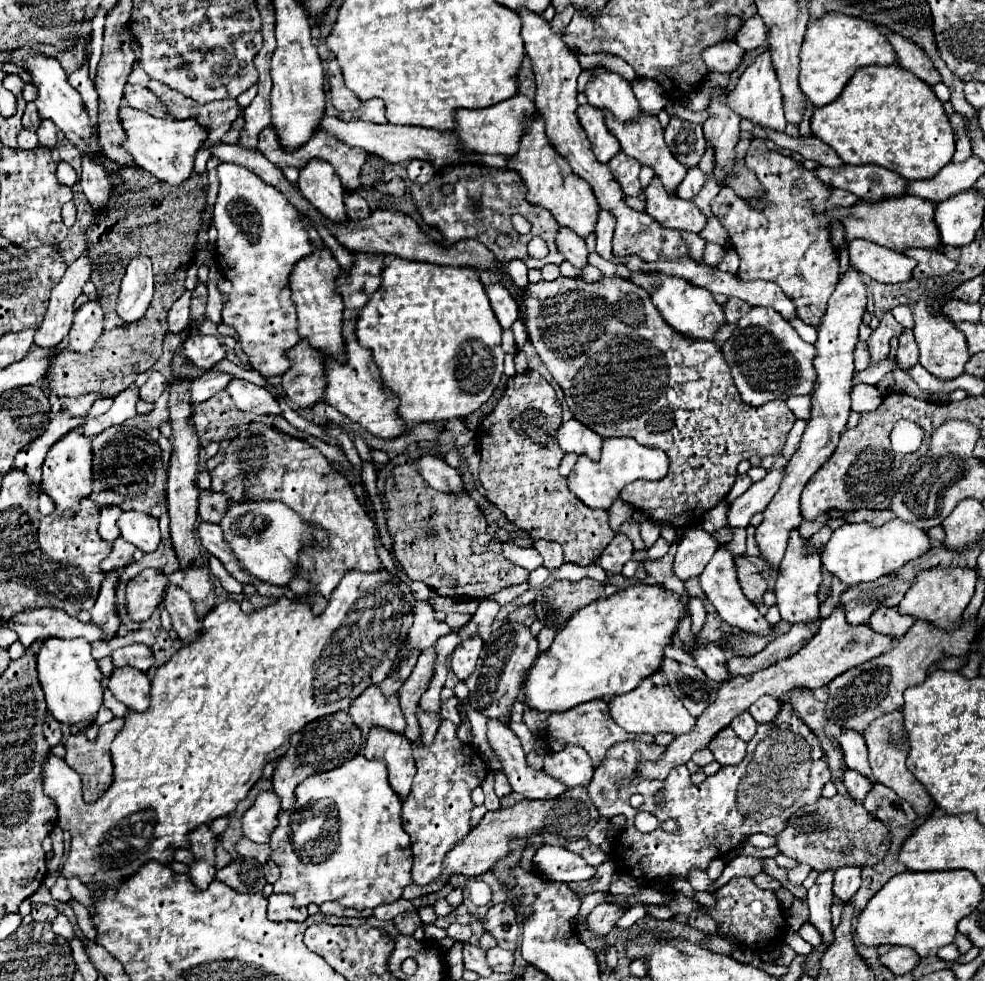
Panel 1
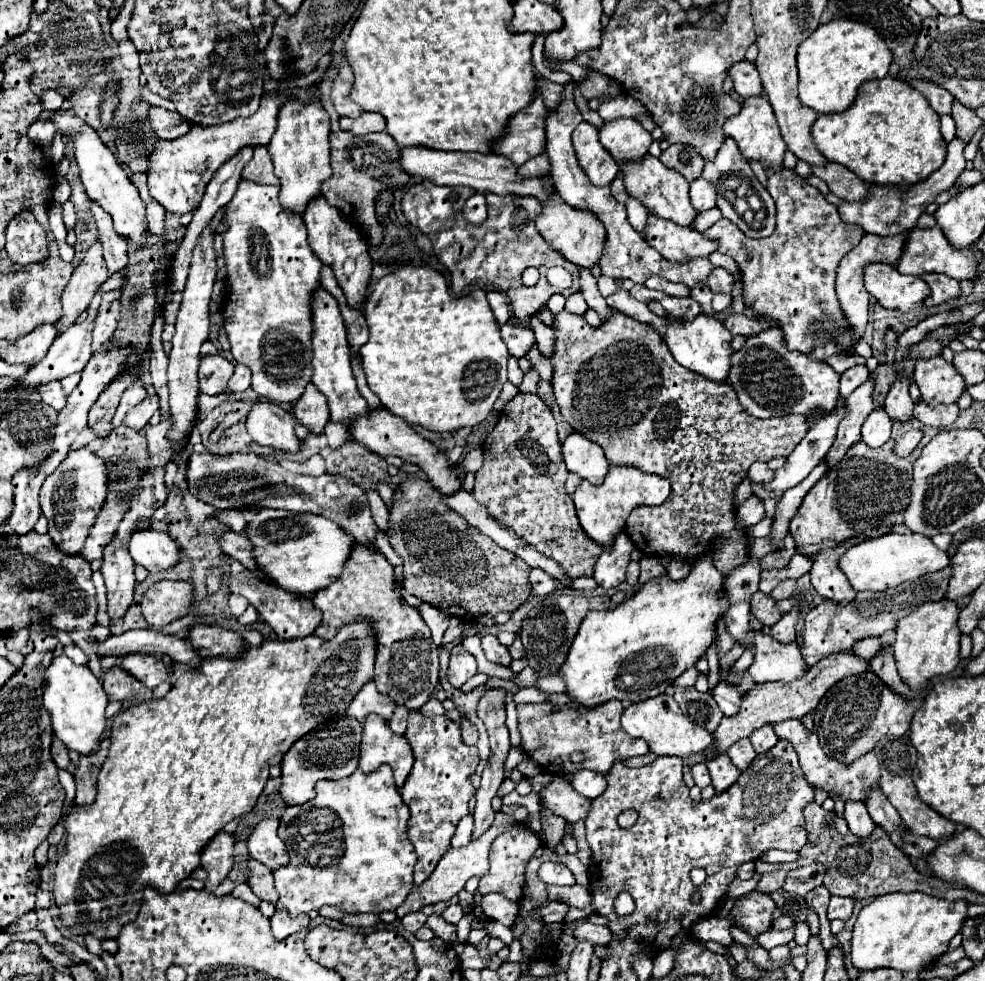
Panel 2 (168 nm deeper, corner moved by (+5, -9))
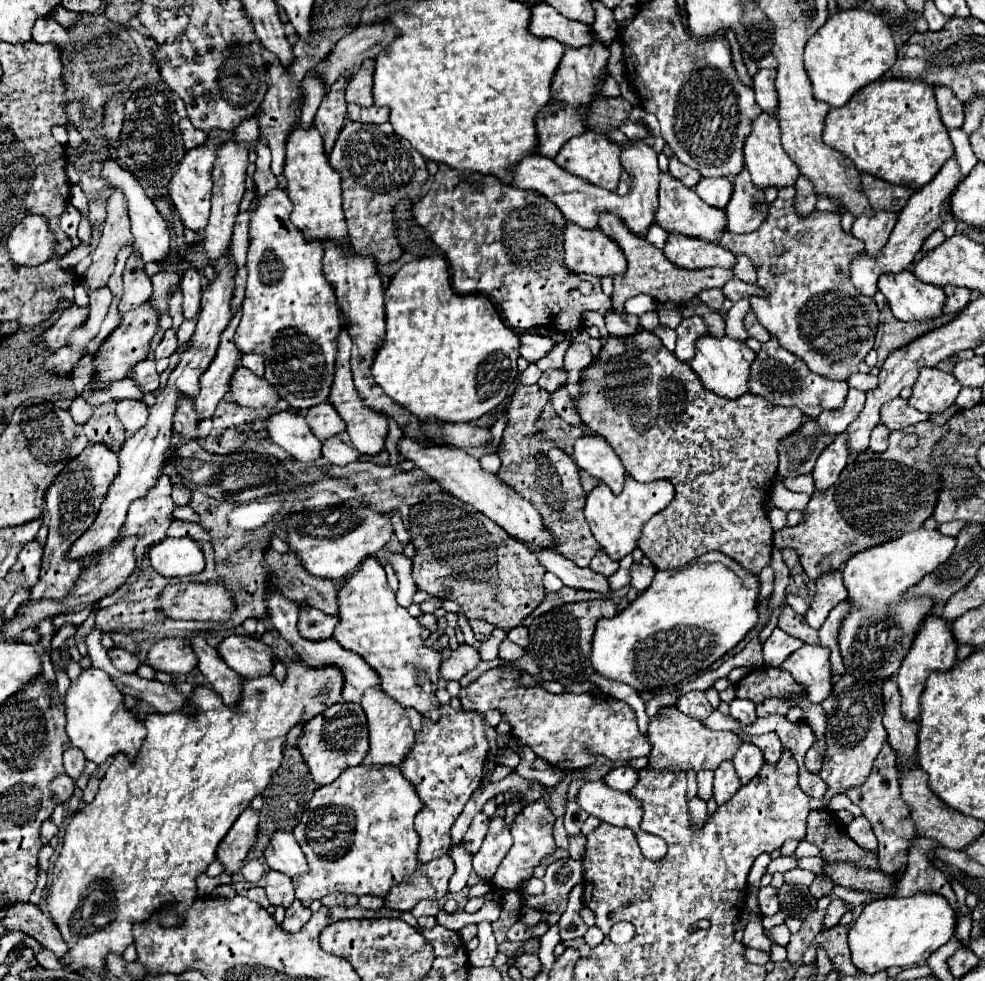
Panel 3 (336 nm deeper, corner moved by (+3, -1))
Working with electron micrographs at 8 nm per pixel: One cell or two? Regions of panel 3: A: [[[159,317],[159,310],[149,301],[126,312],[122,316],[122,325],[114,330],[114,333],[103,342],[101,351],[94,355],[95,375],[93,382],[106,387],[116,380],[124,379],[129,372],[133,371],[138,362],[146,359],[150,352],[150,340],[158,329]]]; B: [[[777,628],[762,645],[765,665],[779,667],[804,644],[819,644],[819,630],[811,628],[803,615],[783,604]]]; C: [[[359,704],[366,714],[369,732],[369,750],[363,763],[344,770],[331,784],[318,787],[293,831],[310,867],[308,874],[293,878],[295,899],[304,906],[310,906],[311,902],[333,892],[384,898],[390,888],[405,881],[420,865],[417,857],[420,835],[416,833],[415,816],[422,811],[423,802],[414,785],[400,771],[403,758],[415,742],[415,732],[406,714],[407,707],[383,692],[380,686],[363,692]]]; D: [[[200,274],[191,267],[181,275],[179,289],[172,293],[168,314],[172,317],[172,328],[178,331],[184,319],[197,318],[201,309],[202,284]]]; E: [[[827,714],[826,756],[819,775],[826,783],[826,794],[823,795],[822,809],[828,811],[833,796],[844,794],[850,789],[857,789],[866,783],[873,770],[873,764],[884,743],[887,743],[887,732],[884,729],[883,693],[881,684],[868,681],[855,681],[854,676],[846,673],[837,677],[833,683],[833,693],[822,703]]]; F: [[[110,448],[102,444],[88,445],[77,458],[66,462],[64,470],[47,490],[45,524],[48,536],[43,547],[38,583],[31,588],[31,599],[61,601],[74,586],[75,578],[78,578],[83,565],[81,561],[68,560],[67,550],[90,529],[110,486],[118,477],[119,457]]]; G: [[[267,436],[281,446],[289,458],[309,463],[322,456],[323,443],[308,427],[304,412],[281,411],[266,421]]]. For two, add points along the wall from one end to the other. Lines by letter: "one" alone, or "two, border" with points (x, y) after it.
A: one
B: two, border (777, 627), (794, 637), (798, 637), (805, 643)
C: two, border (363, 762), (365, 765), (391, 764), (399, 767)
D: two, border (180, 288), (182, 314), (185, 318)
E: one
F: one
G: one

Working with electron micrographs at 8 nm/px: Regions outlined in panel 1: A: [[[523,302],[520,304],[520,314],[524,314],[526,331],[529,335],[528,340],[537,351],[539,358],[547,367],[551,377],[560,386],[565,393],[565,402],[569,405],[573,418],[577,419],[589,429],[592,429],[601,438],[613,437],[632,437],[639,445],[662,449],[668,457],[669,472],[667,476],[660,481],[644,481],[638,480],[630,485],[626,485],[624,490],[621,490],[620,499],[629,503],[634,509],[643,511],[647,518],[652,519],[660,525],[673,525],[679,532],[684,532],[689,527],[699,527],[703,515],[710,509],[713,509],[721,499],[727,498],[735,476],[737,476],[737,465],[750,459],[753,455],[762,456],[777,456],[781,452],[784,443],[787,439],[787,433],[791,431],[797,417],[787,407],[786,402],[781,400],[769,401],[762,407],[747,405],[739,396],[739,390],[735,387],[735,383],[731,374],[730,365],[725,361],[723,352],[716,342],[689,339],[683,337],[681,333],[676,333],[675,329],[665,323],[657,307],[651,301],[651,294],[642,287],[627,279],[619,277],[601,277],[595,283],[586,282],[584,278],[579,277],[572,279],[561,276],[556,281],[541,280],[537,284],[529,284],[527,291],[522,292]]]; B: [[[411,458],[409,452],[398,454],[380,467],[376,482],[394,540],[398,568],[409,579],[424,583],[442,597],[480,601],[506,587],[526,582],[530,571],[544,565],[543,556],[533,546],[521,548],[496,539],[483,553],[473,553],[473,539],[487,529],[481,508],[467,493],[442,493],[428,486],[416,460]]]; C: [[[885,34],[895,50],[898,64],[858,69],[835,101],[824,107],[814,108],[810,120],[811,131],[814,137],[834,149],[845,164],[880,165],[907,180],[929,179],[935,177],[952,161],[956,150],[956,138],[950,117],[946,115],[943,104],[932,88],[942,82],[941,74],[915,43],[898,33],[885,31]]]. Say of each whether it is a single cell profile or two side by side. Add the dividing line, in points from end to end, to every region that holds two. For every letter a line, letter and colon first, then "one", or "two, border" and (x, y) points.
A: one
B: two, border (502, 542), (501, 553), (514, 564), (519, 564), (529, 571)
C: two, border (898, 63), (914, 74), (931, 86)

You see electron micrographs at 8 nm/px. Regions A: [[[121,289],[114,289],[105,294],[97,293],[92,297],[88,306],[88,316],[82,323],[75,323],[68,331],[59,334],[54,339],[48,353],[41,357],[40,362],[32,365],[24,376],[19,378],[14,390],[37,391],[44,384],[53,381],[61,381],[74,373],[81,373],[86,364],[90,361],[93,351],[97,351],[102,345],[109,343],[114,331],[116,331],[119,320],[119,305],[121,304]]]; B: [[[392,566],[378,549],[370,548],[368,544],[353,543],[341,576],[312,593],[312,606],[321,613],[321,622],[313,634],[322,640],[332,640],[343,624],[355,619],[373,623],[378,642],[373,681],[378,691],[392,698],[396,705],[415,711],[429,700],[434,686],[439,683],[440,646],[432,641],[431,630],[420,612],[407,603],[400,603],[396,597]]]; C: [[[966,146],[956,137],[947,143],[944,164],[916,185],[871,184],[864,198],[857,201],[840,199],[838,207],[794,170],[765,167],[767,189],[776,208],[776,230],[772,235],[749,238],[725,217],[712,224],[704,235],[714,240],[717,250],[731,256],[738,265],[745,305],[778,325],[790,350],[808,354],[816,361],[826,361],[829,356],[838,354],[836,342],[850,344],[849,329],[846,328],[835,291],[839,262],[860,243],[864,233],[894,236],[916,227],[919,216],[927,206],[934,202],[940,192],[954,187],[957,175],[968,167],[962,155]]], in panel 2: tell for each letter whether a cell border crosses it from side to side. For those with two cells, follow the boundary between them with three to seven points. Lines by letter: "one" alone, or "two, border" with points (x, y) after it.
A: two, border (101, 294), (92, 320), (90, 347), (93, 350)
B: one
C: two, border (837, 207), (837, 212), (844, 221), (857, 223), (865, 232)

